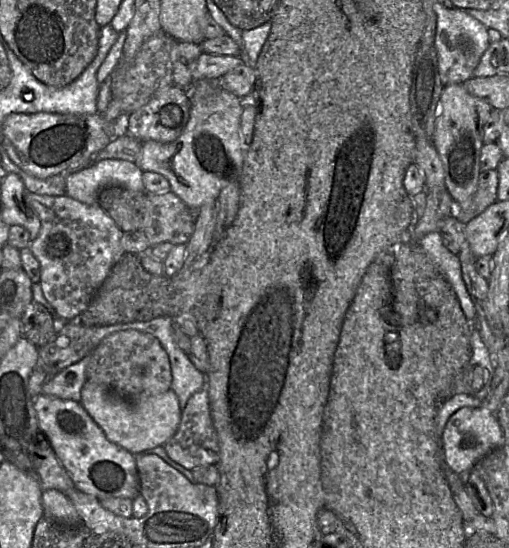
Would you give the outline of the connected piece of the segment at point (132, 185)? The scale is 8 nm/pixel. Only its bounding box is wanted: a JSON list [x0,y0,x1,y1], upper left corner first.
[66,159,144,205]

